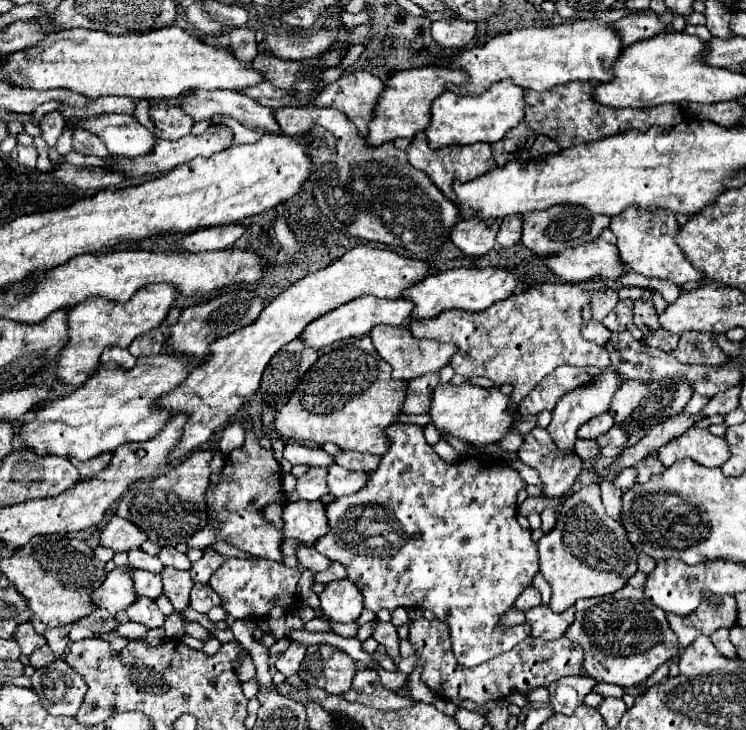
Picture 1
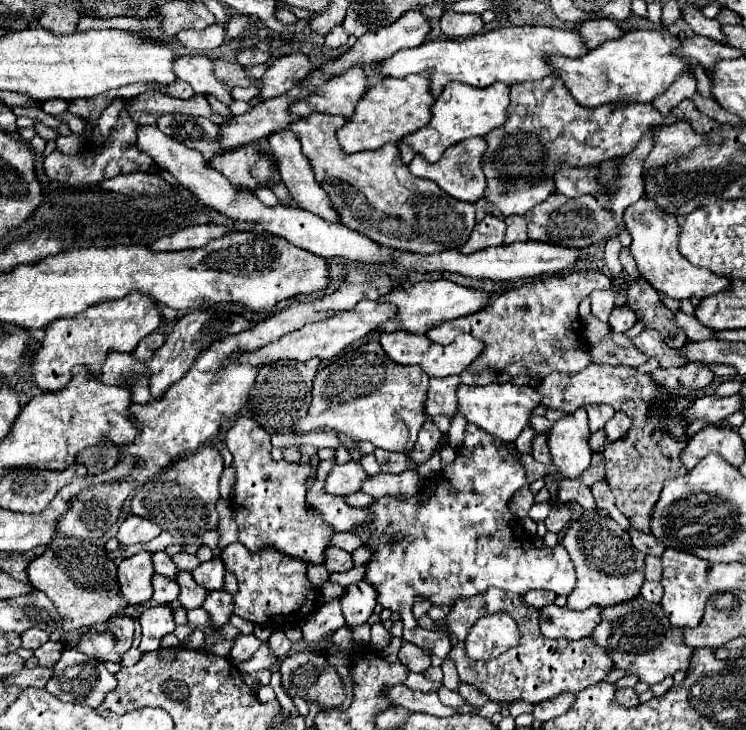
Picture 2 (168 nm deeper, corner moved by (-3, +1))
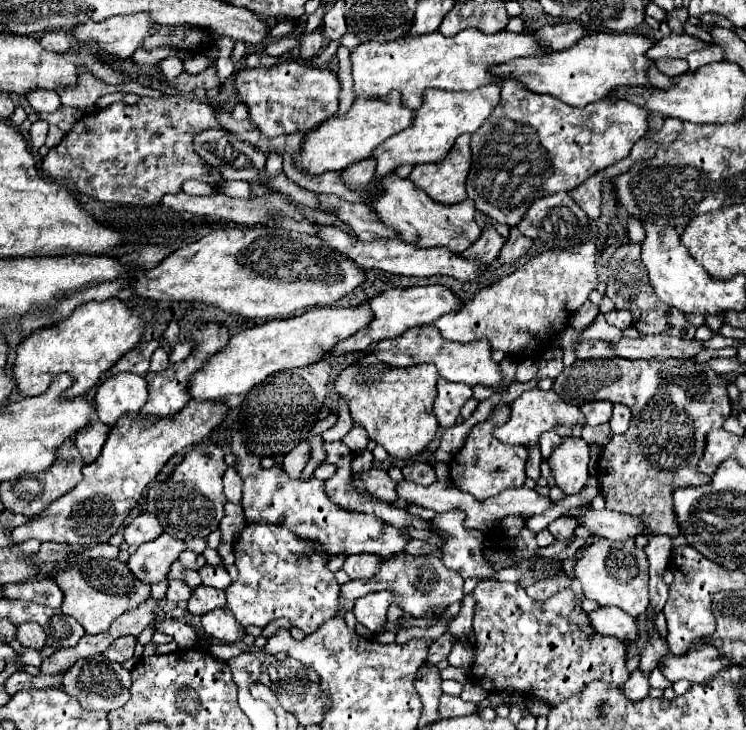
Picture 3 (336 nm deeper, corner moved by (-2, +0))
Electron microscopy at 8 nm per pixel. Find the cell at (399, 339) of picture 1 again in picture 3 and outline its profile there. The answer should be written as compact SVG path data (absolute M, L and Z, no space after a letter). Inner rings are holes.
M418 326L418 328L410 328L406 330L402 336L398 338L390 338L390 340L380 340L374 350L372 350L380 362L386 362L388 366L414 366L414 364L424 364L430 362L438 368L438 374L450 382L462 382L468 386L492 386L492 388L500 388L500 368L498 364L492 360L490 356L490 344L486 340L474 340L468 344L462 342L448 342L440 336L438 330L434 330L434 326Z

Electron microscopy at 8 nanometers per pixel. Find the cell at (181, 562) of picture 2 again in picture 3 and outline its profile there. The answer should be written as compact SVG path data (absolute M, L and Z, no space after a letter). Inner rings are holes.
M184 550L178 560L180 560L182 566L186 566L190 570L198 570L198 568L202 568L206 564L206 560L204 560L202 554L196 554L196 552L190 552L190 550Z

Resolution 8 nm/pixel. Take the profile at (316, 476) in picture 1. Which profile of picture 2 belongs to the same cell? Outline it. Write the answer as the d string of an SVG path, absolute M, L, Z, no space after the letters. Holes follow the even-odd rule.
M349 461L345 465L335 465L325 481L325 489L331 495L351 495L361 491L363 481L367 481L369 475L357 461Z

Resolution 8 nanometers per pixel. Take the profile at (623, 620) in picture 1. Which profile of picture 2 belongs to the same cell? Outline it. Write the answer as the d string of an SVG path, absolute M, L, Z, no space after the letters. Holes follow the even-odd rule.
M643 597L623 605L605 607L603 621L597 625L591 639L611 653L615 667L639 675L639 679L649 685L661 683L667 675L675 675L677 671L687 673L695 651L683 643L681 629L671 629L671 625L667 625L663 609L655 603L647 603Z

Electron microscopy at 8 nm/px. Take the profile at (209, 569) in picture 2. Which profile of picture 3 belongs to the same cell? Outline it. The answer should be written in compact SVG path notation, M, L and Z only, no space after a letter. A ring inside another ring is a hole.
M206 564L206 566L202 566L198 570L198 574L202 576L202 584L204 586L226 590L232 584L232 580L230 580L230 576L228 576L228 572L226 572L224 566L208 566Z

